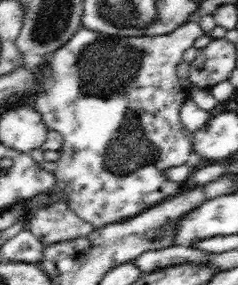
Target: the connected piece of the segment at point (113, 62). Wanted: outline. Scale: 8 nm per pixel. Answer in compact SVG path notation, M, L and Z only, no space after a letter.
M189 21L174 29L171 33L160 36L143 36L143 37L119 37L110 36L94 32L87 28L75 32L69 41L65 42L57 52L47 54L44 59L47 64L51 64L48 76L40 83L36 95L31 102L39 114L43 123L49 130L58 131L62 135L62 146L59 150L59 159L56 161L57 169L54 171L56 184L53 193L57 195L60 202L64 202L71 208L77 216L89 222L95 228L102 228L107 224L112 224L126 218L139 215L149 207L153 207L164 200L177 196L177 189L180 183L171 182L163 176L166 169L179 167L179 165L193 165L199 162L199 158L193 154L193 132L189 131L179 119L179 109L183 101L189 97L188 90L185 88L179 78L175 75L175 68L183 62L183 53L193 45L193 41L201 35L210 34L210 24L201 21Z

